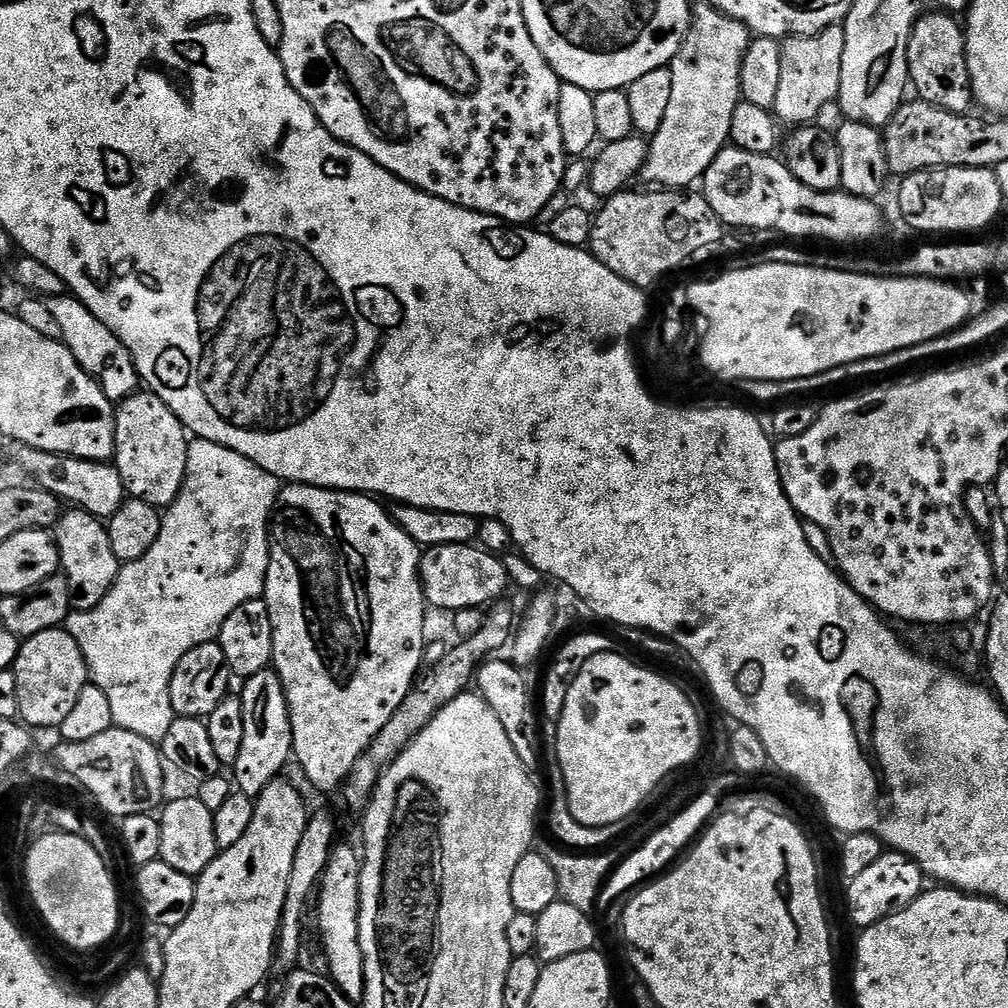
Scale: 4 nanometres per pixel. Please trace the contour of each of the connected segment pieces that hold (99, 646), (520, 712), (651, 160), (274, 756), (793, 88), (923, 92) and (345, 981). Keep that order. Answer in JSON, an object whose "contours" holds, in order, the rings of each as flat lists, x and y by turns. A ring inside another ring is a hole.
{"contours":[[[193,439,188,446,184,490,163,513,158,542,142,558,121,567,116,584,96,608,68,615,66,631,78,642,78,650,82,650,89,681,106,694,115,727,153,742,166,738,177,717,170,702,170,682,178,662,194,646,213,643,219,637,222,622,242,602,263,597,270,521,281,487,280,479,250,462,250,458,218,442]],[[489,658,481,664,475,674,474,684,478,694,488,703,490,710,498,714,502,722,502,730,506,730,506,738,510,738,510,746,514,746,514,754,522,758,522,762,529,770,536,770,540,764,540,752,536,747,540,740,536,737,536,716,538,720,538,708,534,703,534,688,528,685,528,680,523,676,521,669,511,659]],[[704,2,704,4,695,5,692,14,692,26,688,29,688,36,682,42,682,46,678,50,678,54,672,59,670,65,670,71,672,73,672,85,670,86,670,102,666,106,666,118,662,118,662,126,658,126,658,130,650,138,650,145,648,148,648,157,646,162,642,166,639,179,645,180,645,185,659,186,664,190,688,190,693,187,692,184,701,179,706,169,710,166,710,162,714,162,714,158,718,158,718,154,730,140,730,126,734,122,734,114,738,110,738,106,742,102,740,93,740,79,742,78,742,64,743,58,748,50,750,43,750,33,748,27,742,22,738,22,734,18,730,18,726,13,718,11,717,8,713,8,711,3]],[[275,670,249,676,243,684,244,692,242,691,240,701,246,714,246,730,242,737,242,751,239,752,236,763,231,765,230,772,235,787,255,798,262,790,266,790,271,780,283,773,280,771,287,766,288,760,290,764,293,759,292,723,284,687]],[[832,25,813,37,787,37,781,43,780,81,773,107,779,123,790,124,792,128,815,123,818,114,839,97,841,84,842,54,845,53,845,30,843,25]],[[930,12,922,17,910,34,908,78,919,99,942,110,961,114,973,111,974,97,970,82,970,66,966,58,966,42,961,21,946,12]],[[333,847,332,857,326,866,324,875,318,885,318,900,320,896,320,932,324,935,324,950,328,954,327,975,346,994,346,998,353,1002,364,999,366,982,364,981,364,955,360,941,360,870,361,857,352,848]]]}

